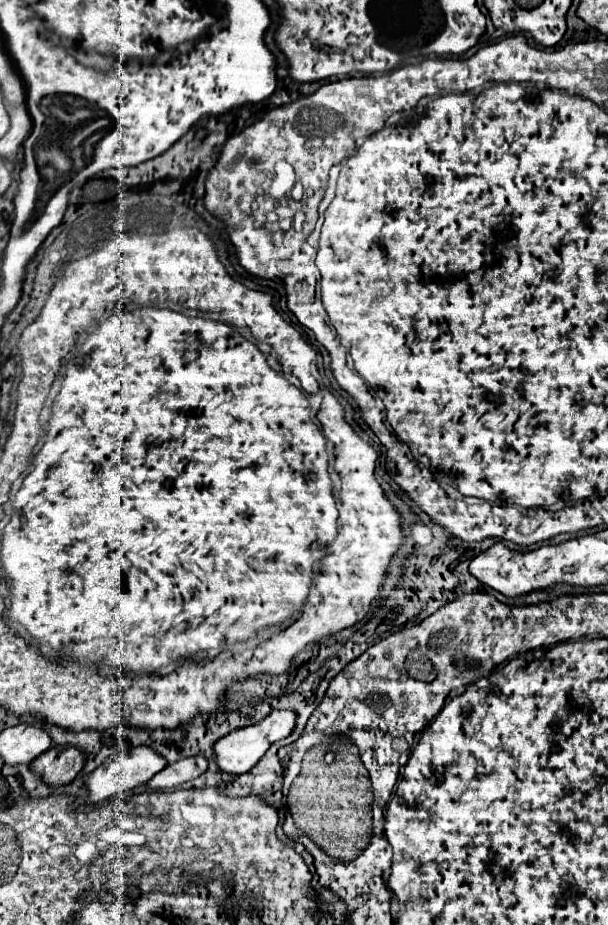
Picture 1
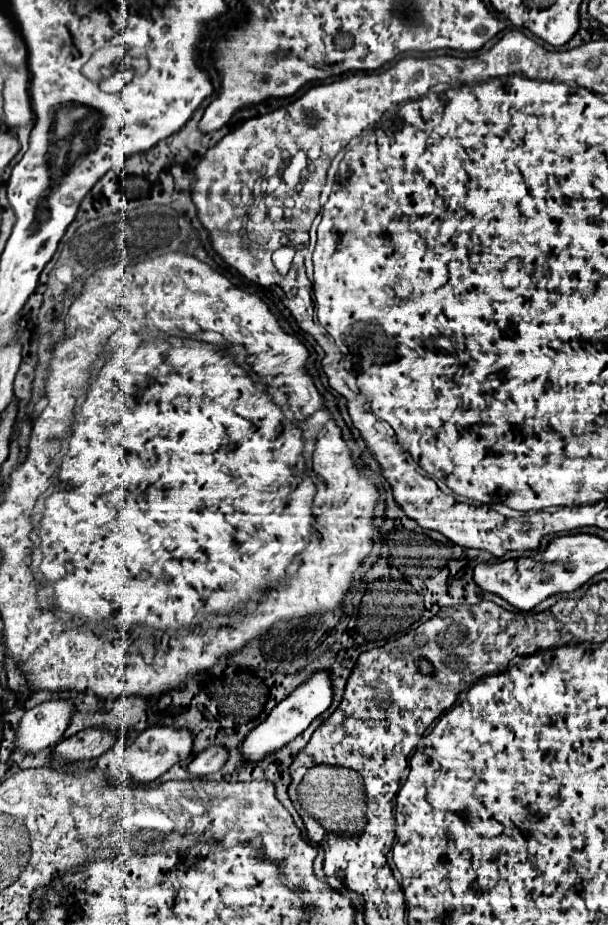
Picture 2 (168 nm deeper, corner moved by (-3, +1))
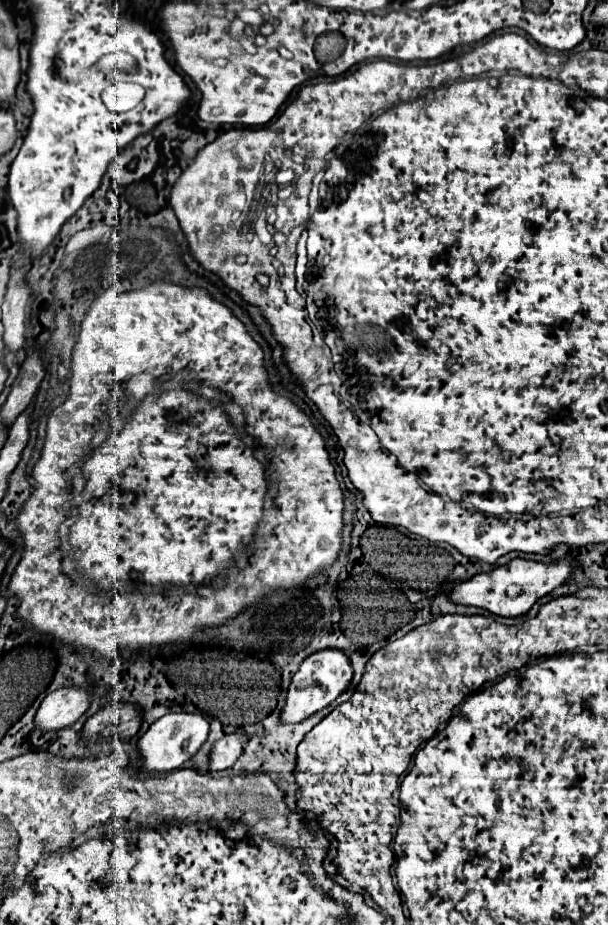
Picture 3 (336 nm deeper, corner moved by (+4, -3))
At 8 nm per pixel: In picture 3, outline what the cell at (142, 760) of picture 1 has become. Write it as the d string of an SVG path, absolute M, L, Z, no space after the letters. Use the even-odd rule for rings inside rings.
M167 714L153 722L149 730L137 740L141 770L147 774L165 774L181 768L205 742L209 734L209 722L199 714Z

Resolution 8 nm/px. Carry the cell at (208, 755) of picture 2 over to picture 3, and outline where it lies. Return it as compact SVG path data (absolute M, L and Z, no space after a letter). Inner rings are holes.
M231 734L231 736L225 736L219 742L215 742L215 746L211 748L211 754L209 754L209 772L219 772L225 768L231 768L235 764L235 760L241 756L245 740L247 738L241 734Z

